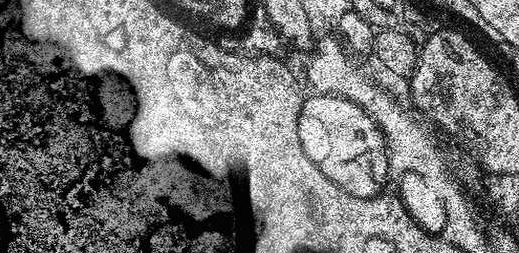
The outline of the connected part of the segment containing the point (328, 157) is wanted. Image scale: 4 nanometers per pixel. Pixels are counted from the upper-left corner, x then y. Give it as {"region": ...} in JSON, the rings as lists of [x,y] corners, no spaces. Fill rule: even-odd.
{"region":[[[328,95],[306,96],[297,120],[297,138],[307,159],[343,191],[356,197],[375,197],[382,192],[381,180],[387,177],[385,137],[381,129],[355,103]]]}

